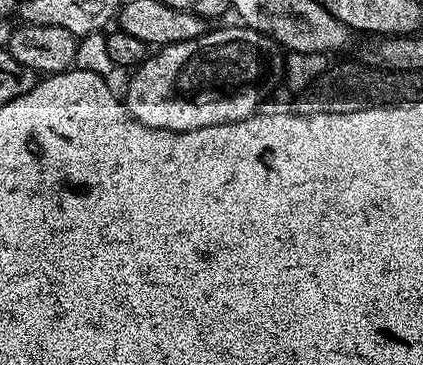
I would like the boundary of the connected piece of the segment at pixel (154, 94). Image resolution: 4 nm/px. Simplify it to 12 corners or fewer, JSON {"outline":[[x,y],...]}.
{"outline":[[253,28],[166,44],[122,103],[171,132],[261,111],[285,57]]}

